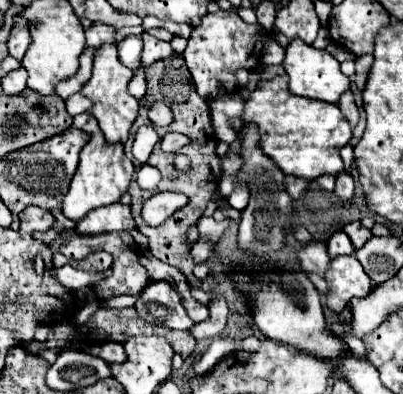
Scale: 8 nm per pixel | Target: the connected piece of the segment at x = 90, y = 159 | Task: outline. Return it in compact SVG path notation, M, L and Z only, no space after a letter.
M79 113L73 117L73 127L91 133L89 143L83 147L81 151L81 159L79 159L79 167L77 173L73 175L73 181L69 185L69 193L63 199L63 215L71 221L81 221L89 211L103 207L103 205L111 205L117 203L121 199L121 195L127 191L129 183L131 183L131 175L133 175L133 163L131 159L127 159L123 145L109 145L95 121L95 117L91 117L91 113Z

